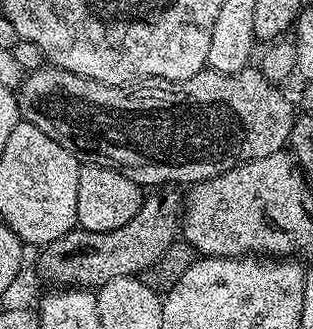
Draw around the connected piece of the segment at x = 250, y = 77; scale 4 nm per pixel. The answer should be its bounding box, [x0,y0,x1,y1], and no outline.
[17,67,297,187]

